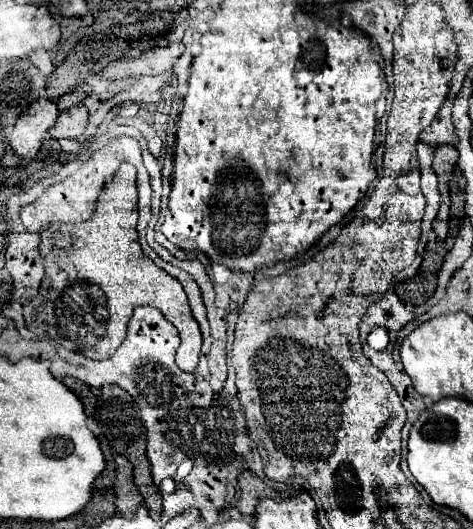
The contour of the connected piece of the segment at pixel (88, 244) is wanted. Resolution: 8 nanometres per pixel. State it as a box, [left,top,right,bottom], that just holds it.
[24,163,202,371]

